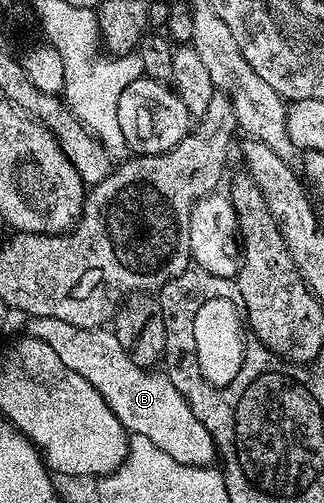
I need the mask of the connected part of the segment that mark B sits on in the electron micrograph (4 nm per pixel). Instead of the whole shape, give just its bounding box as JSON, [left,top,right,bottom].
[26,317,218,467]

